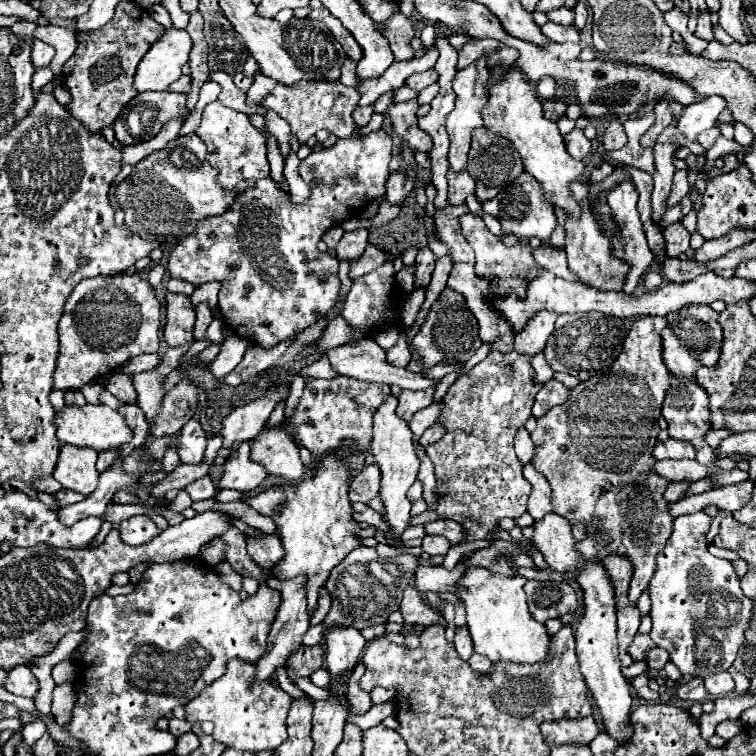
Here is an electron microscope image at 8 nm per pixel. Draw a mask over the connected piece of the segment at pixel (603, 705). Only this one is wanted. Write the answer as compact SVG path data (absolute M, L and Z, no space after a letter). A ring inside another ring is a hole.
M591 563L583 567L583 571L577 575L579 587L583 589L585 597L585 613L583 619L577 625L575 631L575 643L577 643L577 657L581 663L581 673L585 677L585 683L595 699L595 705L599 707L599 713L603 717L603 727L609 737L613 737L617 743L625 743L633 735L631 727L631 685L621 673L621 661L619 661L619 649L617 649L617 623L615 623L615 599L611 591L611 583L603 571L601 563Z

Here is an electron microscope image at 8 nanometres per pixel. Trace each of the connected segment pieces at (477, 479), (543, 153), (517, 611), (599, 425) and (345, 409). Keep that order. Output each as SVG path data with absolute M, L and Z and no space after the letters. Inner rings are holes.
M491 351L481 363L477 363L469 373L461 375L443 397L443 409L439 421L445 427L445 437L431 447L427 447L427 455L433 461L437 475L437 515L441 519L453 519L465 529L465 543L479 539L493 539L493 531L499 529L499 521L503 517L521 517L527 509L527 497L531 493L531 483L523 477L523 465L515 455L513 439L517 429L531 415L531 407L535 401L539 385L533 385L533 367L531 359L523 359L523 355L515 355L515 351L503 355L499 351ZM505 367L513 369L513 375L505 375Z
M507 69L507 73L503 75L503 83L495 85L493 91L489 91L487 109L483 109L483 121L489 131L501 137L507 137L515 145L517 153L523 159L525 171L531 173L541 183L545 199L551 205L579 219L581 207L579 207L579 201L571 193L571 183L573 181L587 183L589 181L589 177L585 175L587 167L583 161L577 161L567 153L563 137L557 129L557 123L551 123L549 119L543 117L541 101L533 85L527 83L527 79L523 79L523 75L519 75L517 69Z
M473 567L463 577L467 593L459 595L467 607L467 629L473 637L473 647L477 653L485 655L493 665L497 663L517 663L517 665L537 665L543 663L549 653L549 633L543 623L537 623L529 613L527 597L523 591L525 577L505 577L487 575Z
M639 317L627 333L623 351L613 363L611 371L605 375L589 377L587 381L571 387L567 401L539 417L537 429L531 435L535 443L535 455L531 463L551 483L553 511L575 525L587 525L593 523L593 519L599 521L595 533L587 533L587 539L607 541L607 547L597 553L597 561L603 561L609 555L621 555L633 563L633 577L629 587L629 601L633 605L647 589L649 579L655 573L657 555L671 537L675 521L675 517L669 513L669 501L663 497L669 481L653 471L657 461L651 455L651 449L659 441L657 435L661 427L657 421L661 417L661 405L671 385L669 369L663 361L661 331L665 325L667 317Z
M341 375L333 379L309 379L297 407L293 409L293 417L285 417L281 429L287 431L297 445L309 449L317 459L323 459L333 451L335 455L341 455L347 449L355 455L369 447L373 415L389 395L389 385L363 383Z

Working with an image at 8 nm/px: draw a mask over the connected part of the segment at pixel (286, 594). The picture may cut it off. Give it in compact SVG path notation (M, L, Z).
M267 579L267 585L281 591L281 607L275 615L275 621L273 621L273 627L271 627L271 633L267 637L267 653L255 661L255 683L261 683L265 681L277 667L283 667L289 659L289 655L293 651L297 651L301 647L301 637L307 633L309 629L309 617L307 617L307 601L303 599L303 579L289 579L287 583L275 583L275 579Z

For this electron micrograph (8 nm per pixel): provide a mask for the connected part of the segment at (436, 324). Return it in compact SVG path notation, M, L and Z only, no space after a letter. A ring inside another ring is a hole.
M445 287L439 299L431 305L419 333L413 337L413 353L423 361L423 371L435 367L435 363L465 363L481 347L477 319L469 311L461 293Z

